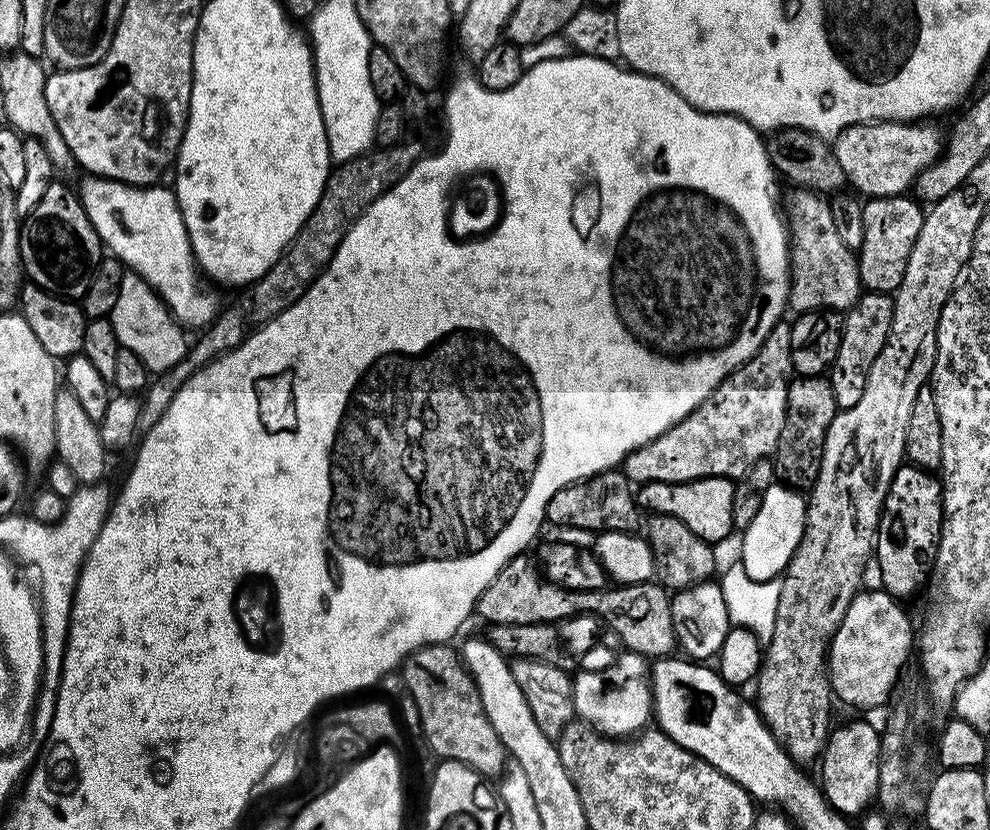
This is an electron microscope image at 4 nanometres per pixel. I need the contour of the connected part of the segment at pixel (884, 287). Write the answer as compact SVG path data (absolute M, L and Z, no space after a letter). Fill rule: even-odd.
M911 195L878 196L869 199L863 205L864 241L858 249L859 255L868 259L866 280L870 283L871 291L895 293L904 261L910 258L910 250L914 246L914 238L918 238L918 230L922 230L925 209ZM864 255L864 256L863 256ZM892 259L889 262L888 276L880 276L880 260Z

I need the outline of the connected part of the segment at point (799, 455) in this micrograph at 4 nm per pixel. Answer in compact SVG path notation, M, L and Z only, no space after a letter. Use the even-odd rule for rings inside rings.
M827 375L796 376L789 383L786 398L786 422L780 435L780 444L774 453L779 467L789 472L787 483L793 489L811 485L820 468L820 455L824 449L824 430L830 426L838 409L832 397L832 381Z

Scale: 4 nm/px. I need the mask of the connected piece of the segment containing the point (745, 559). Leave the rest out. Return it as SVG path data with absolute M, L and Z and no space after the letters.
M772 482L768 485L763 492L758 512L748 528L742 532L744 541L740 544L738 563L746 570L746 574L750 574L750 578L755 580L777 579L788 567L794 550L798 550L798 542L802 542L805 505L796 497L799 495L791 487L781 484Z

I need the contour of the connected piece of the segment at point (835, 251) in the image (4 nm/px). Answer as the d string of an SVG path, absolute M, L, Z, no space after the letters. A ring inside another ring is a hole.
M799 186L791 189L786 208L786 227L790 237L790 287L788 308L793 313L821 310L847 310L862 295L862 268L856 265L858 256L842 242L834 227L831 206L819 192L809 192Z

